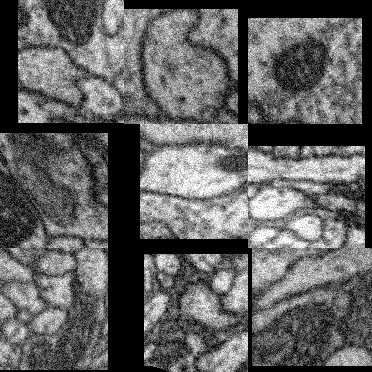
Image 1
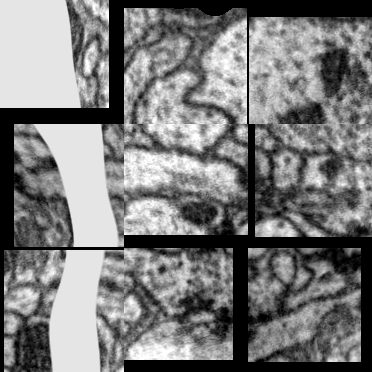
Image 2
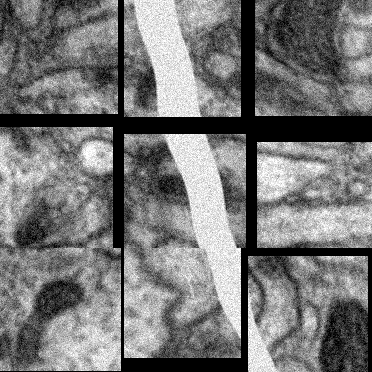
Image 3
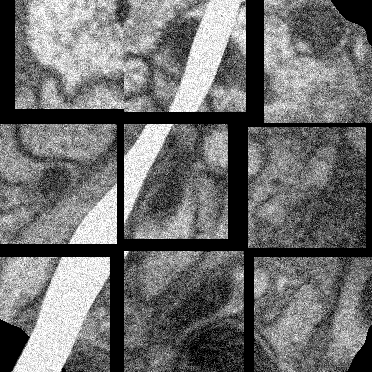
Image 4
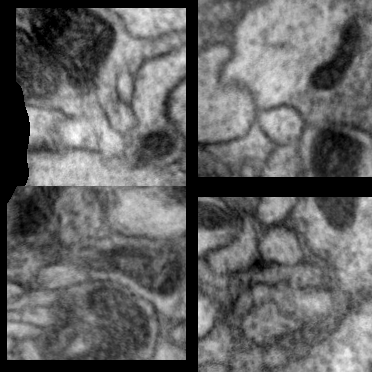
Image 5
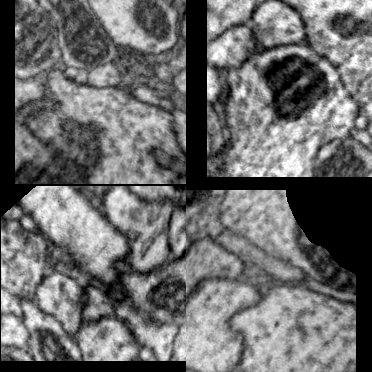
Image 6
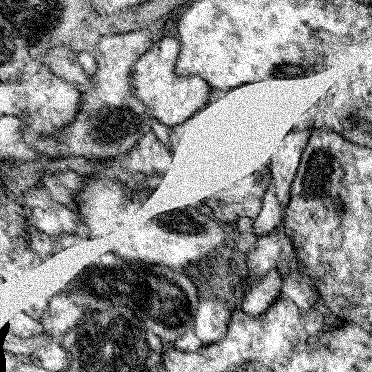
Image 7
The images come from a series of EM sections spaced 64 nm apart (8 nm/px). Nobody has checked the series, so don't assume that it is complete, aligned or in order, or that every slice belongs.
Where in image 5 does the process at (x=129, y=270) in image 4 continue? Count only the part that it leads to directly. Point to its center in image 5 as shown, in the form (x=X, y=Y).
(x=105, y=188)

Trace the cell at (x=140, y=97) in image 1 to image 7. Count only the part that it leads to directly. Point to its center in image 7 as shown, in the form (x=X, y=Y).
(x=113, y=117)

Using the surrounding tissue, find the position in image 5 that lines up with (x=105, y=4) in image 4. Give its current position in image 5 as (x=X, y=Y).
(x=318, y=52)

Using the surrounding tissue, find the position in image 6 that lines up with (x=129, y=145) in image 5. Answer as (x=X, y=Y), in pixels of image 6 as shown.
(x=164, y=277)

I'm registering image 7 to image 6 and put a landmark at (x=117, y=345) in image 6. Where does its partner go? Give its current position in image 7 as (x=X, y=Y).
(x=129, y=204)

